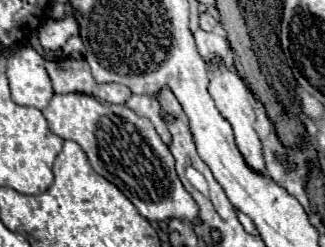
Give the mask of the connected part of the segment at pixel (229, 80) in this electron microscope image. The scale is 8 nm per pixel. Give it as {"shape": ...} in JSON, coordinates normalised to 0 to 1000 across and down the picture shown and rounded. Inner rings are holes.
{"shape":[[[671,223],[652,231],[652,239],[640,239],[634,263],[640,263],[640,296],[646,296],[640,368],[646,368],[665,433],[677,441],[677,457],[708,490],[708,506],[720,522],[720,563],[726,563],[726,587],[732,587],[745,636],[757,644],[757,660],[782,692],[812,700],[818,676],[812,676],[812,636],[806,636],[806,587],[800,587],[800,563],[794,563],[794,547],[782,530],[782,449],[775,449],[775,425],[769,425],[769,368],[763,368],[757,336],[732,304],[732,287],[689,279],[689,247]]]}

